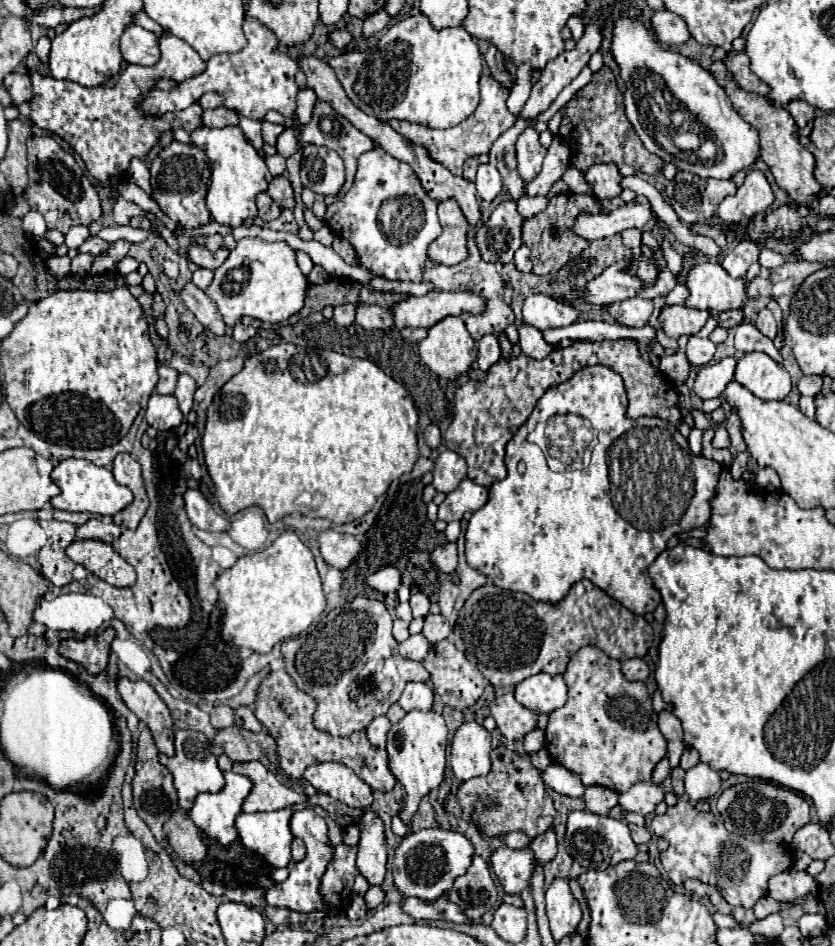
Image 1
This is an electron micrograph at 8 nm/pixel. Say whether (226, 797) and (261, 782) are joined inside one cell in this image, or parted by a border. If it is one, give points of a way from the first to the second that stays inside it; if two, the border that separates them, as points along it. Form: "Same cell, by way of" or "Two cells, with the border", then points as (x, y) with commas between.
Two cells, with the border (232, 771), (245, 775), (252, 782), (252, 790), (244, 799), (242, 812)

